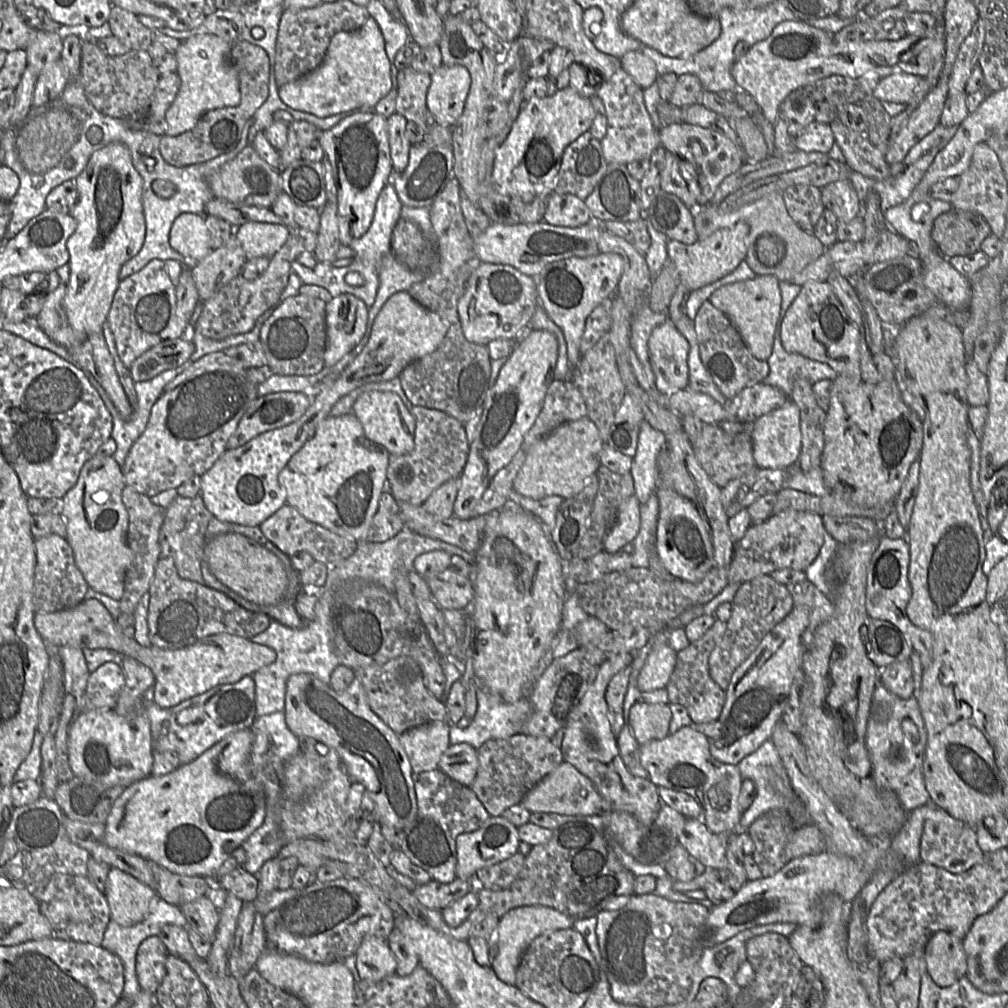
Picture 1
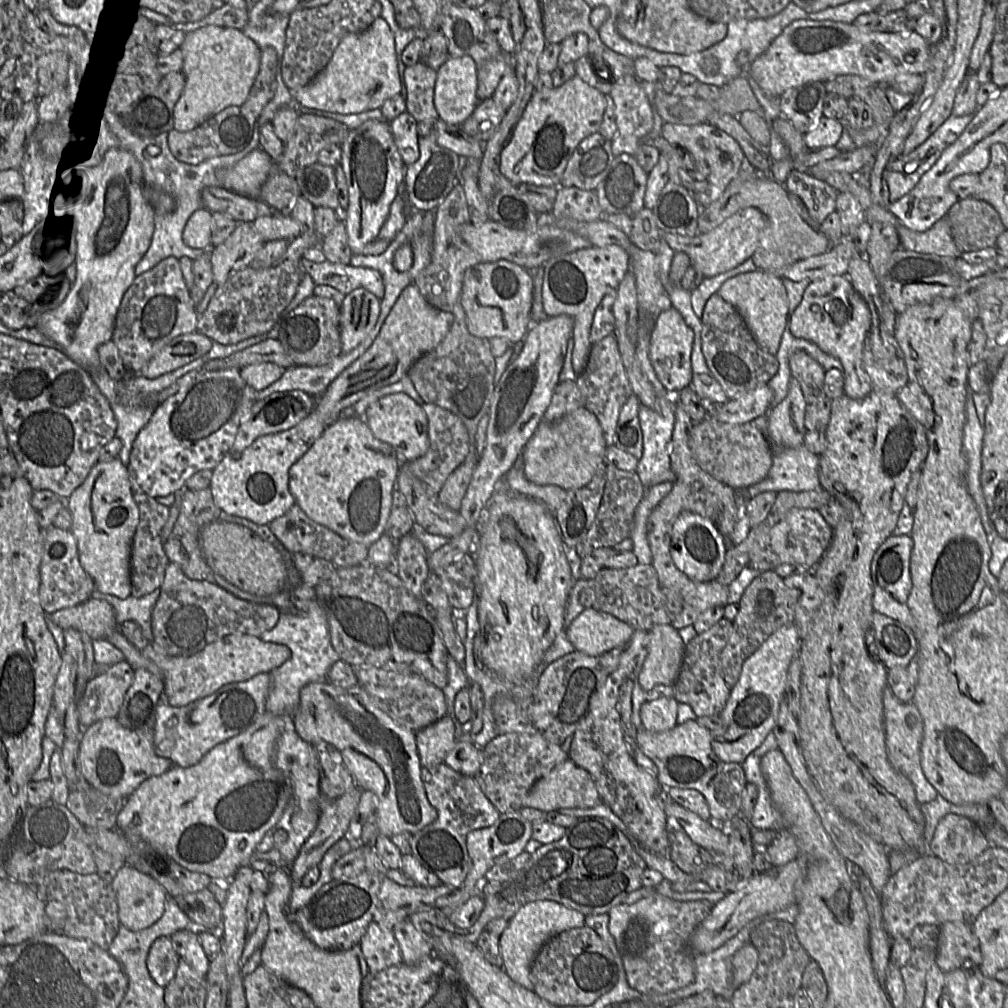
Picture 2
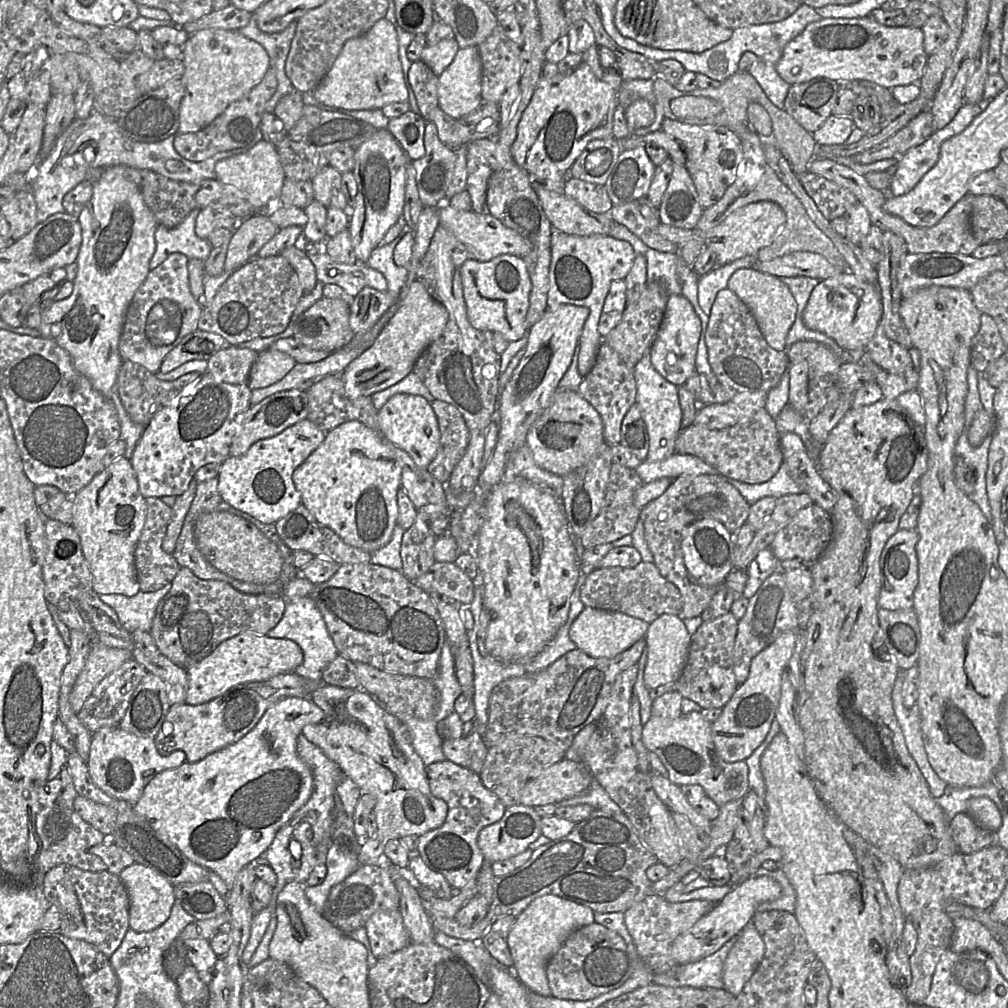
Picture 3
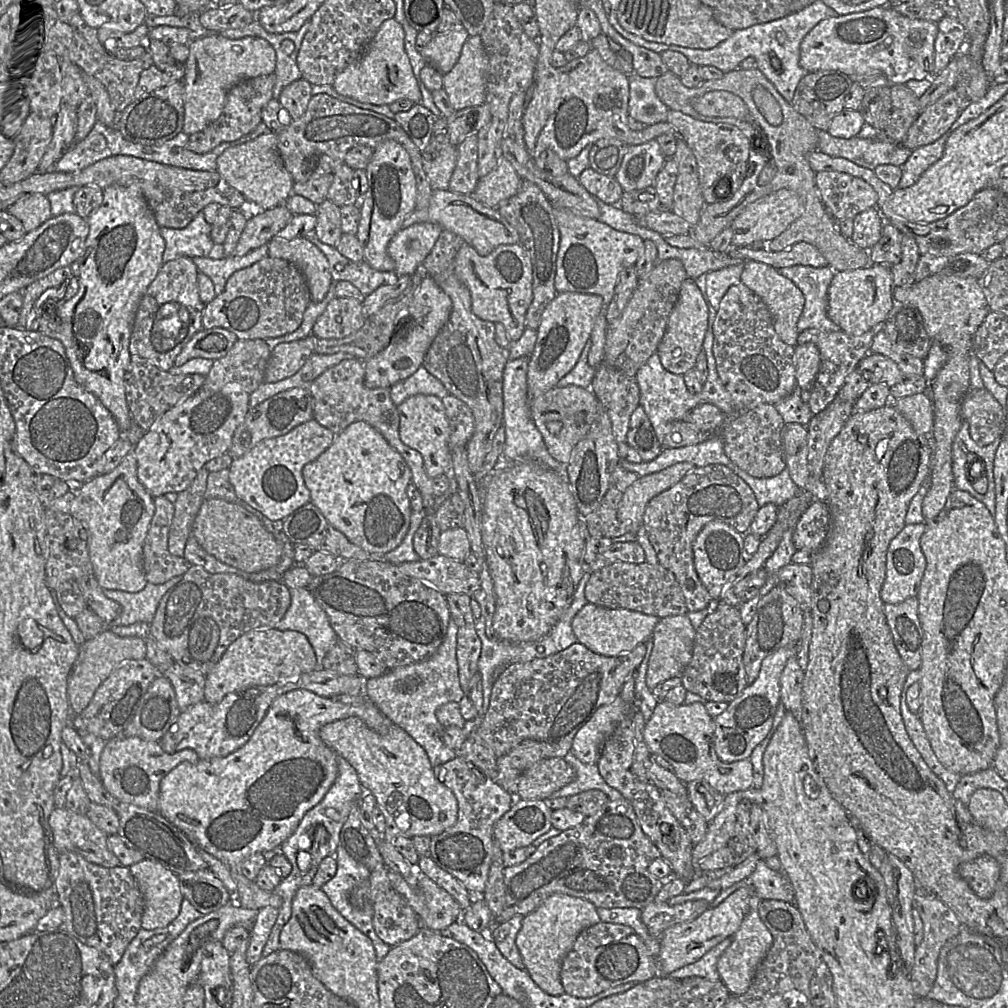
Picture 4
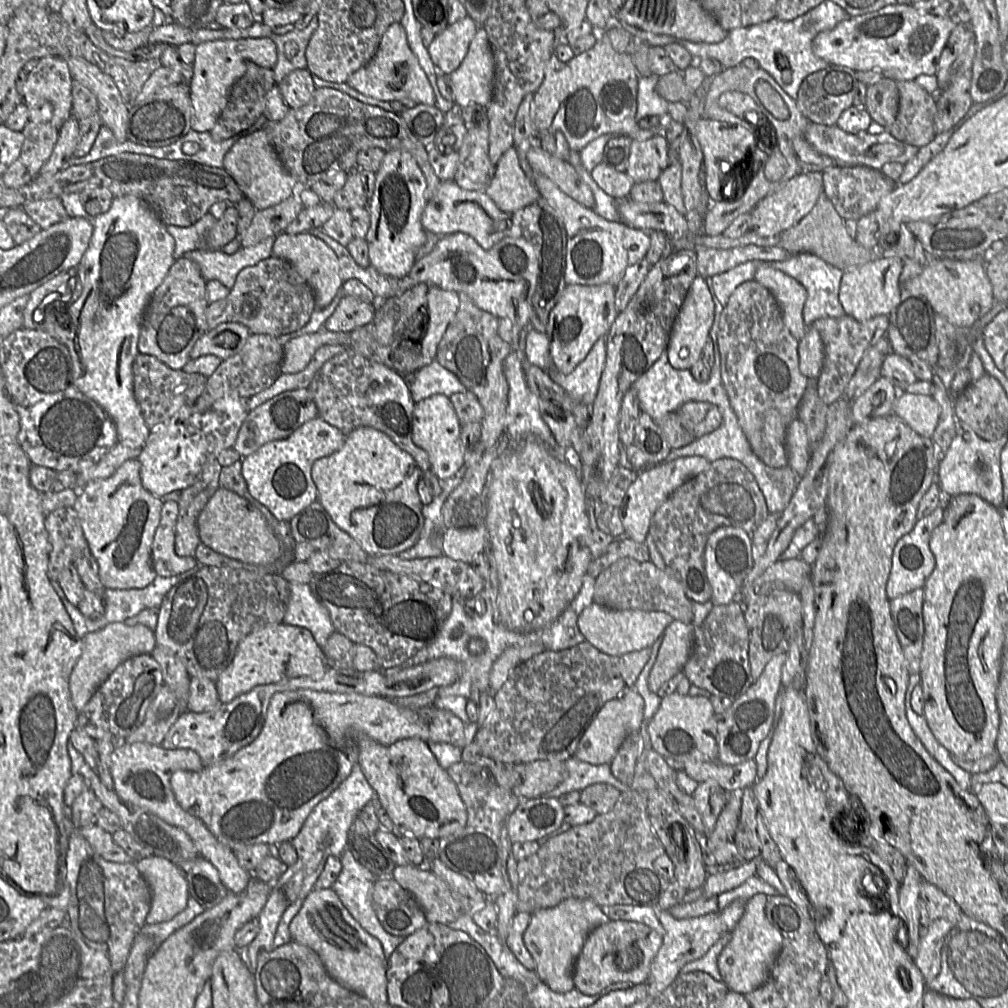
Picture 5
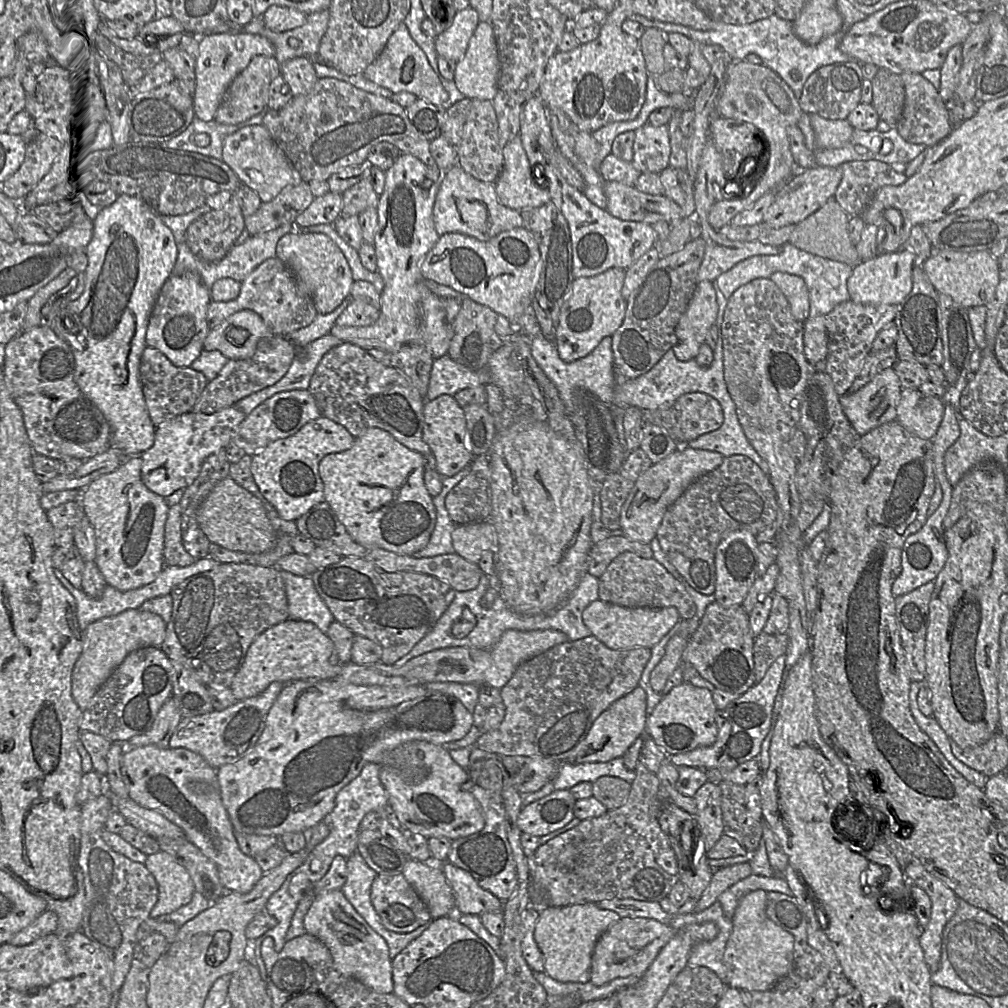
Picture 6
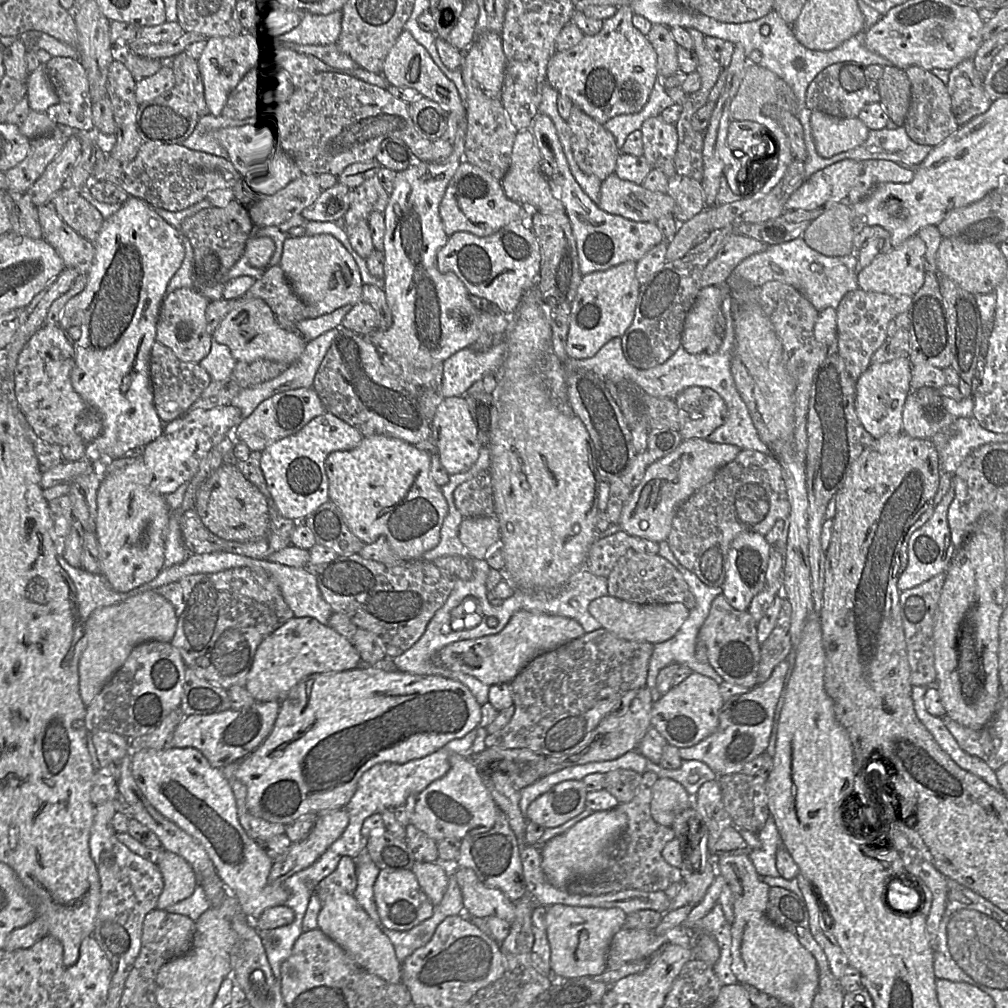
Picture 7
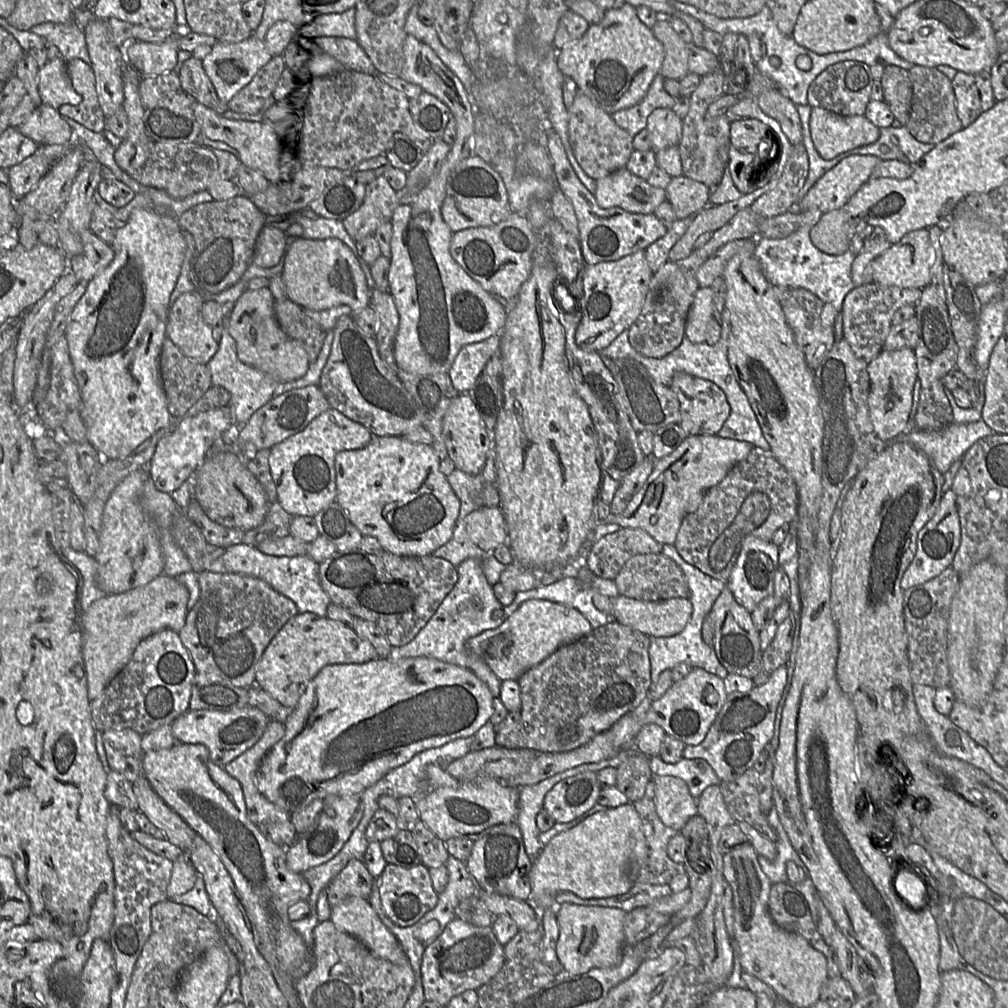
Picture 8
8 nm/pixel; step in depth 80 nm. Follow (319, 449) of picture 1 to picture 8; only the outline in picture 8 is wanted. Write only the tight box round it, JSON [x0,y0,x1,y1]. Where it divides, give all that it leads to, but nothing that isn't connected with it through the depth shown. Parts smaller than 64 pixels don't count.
[334,436,460,557]

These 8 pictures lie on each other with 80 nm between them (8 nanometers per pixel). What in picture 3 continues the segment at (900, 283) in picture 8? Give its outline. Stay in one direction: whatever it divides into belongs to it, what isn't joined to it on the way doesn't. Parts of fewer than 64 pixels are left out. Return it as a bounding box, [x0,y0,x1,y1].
[802,271,883,354]

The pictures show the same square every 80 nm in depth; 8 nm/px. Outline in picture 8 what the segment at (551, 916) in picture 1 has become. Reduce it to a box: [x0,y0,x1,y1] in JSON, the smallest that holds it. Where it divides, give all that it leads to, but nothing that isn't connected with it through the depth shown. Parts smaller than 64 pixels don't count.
[555,903,625,975]

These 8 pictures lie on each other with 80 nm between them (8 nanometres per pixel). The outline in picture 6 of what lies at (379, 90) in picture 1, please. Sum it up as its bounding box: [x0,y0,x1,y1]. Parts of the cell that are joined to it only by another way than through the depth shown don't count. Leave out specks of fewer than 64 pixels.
[362,23,449,110]

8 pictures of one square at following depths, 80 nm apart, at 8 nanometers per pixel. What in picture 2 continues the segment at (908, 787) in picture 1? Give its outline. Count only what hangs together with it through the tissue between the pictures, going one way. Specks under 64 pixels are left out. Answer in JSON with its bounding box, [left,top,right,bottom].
[883,687,938,805]

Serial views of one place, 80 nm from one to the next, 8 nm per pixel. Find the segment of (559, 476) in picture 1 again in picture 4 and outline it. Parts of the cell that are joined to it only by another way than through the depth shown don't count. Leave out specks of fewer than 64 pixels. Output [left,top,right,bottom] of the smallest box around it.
[530,386,600,464]

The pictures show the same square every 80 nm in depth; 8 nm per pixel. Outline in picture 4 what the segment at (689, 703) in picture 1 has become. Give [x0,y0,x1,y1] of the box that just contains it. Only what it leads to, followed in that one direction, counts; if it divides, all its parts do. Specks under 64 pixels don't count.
[681,604,748,702]

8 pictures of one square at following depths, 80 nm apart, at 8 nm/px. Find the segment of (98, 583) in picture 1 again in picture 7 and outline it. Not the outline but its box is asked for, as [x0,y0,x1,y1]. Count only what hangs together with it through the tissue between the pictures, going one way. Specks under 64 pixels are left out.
[96,452,171,593]

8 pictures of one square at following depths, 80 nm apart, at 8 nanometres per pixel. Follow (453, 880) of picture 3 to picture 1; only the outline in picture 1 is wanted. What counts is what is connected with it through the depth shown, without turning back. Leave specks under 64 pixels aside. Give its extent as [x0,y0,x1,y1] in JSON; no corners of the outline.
[399,769,490,883]

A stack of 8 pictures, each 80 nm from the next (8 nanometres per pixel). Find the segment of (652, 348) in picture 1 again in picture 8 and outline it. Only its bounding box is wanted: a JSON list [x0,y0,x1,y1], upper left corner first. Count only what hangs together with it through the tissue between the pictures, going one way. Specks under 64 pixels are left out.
[685,287,713,344]

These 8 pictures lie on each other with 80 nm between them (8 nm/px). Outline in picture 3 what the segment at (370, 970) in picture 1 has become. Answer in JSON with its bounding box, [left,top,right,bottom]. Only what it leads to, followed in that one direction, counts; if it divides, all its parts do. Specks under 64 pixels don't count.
[365,909,410,959]

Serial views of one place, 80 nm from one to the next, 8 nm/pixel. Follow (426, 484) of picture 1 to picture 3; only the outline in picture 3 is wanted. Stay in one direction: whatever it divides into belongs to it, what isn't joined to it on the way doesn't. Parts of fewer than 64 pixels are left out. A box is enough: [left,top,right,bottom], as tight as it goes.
[426,400,469,483]

